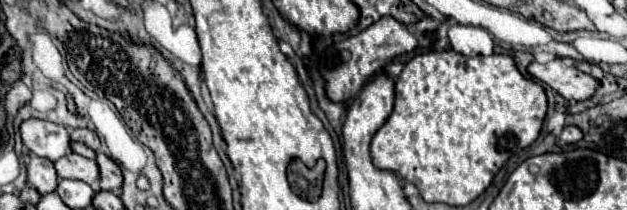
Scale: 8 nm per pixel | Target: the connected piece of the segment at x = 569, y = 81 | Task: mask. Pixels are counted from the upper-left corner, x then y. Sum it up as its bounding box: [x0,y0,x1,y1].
[528,58,602,100]

